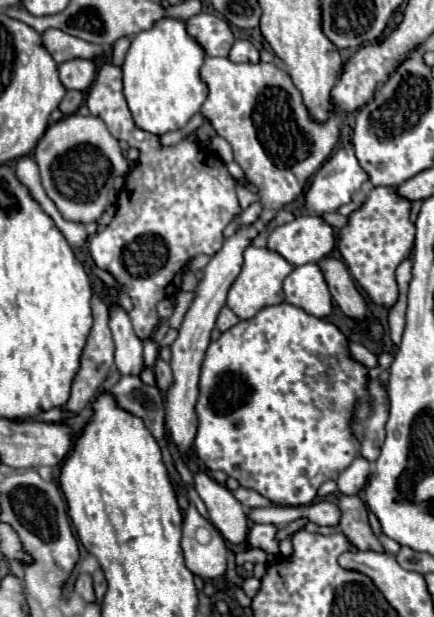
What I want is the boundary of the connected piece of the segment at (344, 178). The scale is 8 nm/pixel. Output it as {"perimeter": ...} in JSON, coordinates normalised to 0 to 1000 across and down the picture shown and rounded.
{"perimeter":[[[788,238],[724,284],[724,293],[719,293],[714,306],[705,310],[705,342],[724,345],[724,348],[779,342],[783,332],[797,332],[797,329],[811,326],[811,319],[834,306],[834,300],[843,293],[848,293],[848,280],[839,280],[829,261],[816,251],[816,241],[811,238]]]}

